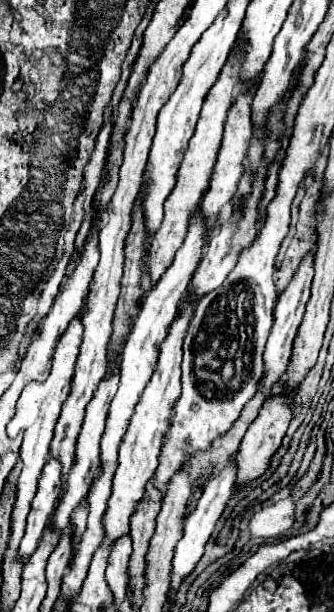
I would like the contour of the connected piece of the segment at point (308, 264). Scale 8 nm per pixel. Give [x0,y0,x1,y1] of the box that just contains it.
[260,252,314,390]

